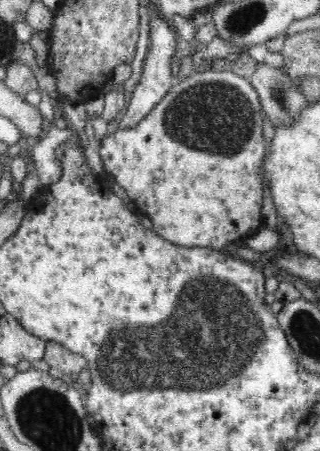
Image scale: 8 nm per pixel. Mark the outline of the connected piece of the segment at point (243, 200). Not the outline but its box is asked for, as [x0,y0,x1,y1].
[98,70,268,250]

